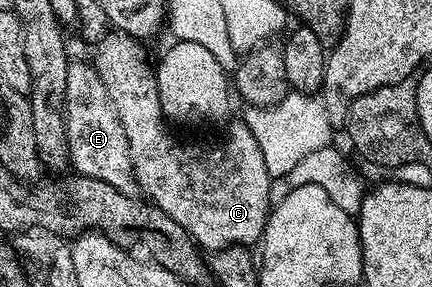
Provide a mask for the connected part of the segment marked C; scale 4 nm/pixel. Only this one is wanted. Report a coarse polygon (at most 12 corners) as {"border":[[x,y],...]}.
{"border":[[144,45],[95,65],[140,193],[202,251],[260,243],[271,177],[241,120],[176,142]]}

